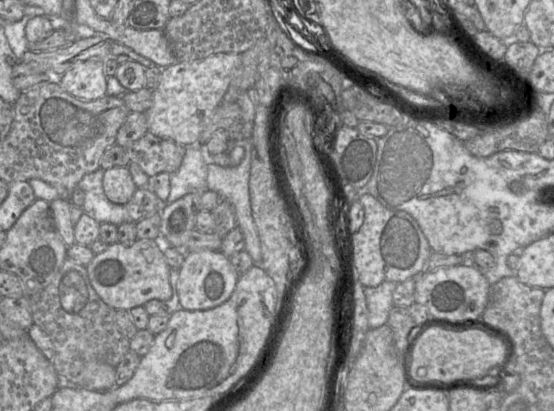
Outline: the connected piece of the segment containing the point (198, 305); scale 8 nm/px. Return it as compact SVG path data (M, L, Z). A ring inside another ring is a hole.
M200 250L185 253L179 269L177 292L180 308L185 310L207 310L227 301L233 293L238 275L228 256L220 250Z

